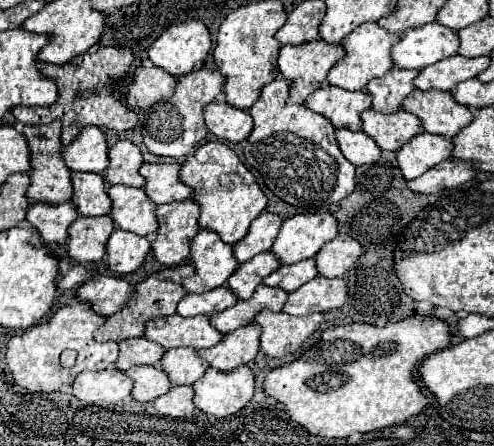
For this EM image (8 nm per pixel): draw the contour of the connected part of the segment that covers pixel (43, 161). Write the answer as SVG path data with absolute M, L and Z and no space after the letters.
M56 120L52 124L44 124L44 126L24 126L22 134L28 142L30 148L30 186L26 190L28 200L32 202L48 202L48 204L60 204L60 202L68 202L72 198L72 182L70 182L70 170L66 168L60 152L62 152L62 144L60 144L60 128L62 124Z

